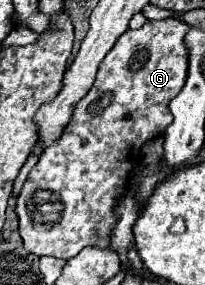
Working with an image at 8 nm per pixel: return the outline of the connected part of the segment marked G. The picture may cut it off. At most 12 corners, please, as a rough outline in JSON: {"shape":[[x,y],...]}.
{"shape":[[189,25],[99,65],[17,197],[29,253],[109,247],[115,197],[171,123]]}

